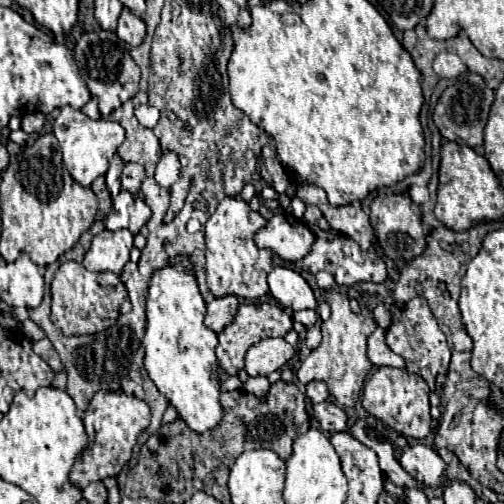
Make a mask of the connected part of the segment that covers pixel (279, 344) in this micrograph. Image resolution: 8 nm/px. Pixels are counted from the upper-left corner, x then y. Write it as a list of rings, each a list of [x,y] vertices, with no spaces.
[[[263,339],[247,351],[245,371],[251,377],[269,375],[273,371],[279,371],[293,355],[295,349],[285,339]]]

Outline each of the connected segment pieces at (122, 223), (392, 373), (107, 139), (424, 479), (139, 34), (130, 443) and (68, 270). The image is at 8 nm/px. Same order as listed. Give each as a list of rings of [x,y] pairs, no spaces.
[[[121,191],[113,199],[113,209],[105,219],[107,229],[129,229],[133,235],[141,231],[141,227],[149,221],[151,209],[139,195],[129,195],[129,191]]]
[[[381,367],[371,375],[371,387],[363,389],[363,409],[383,421],[393,431],[405,435],[405,437],[417,437],[423,439],[431,433],[431,413],[429,413],[429,387],[427,383],[405,371],[405,369],[391,369]]]
[[[65,105],[59,113],[59,117],[55,119],[53,133],[59,141],[59,147],[63,153],[63,163],[67,167],[67,171],[71,173],[73,181],[77,181],[79,185],[85,185],[85,187],[91,187],[91,183],[97,177],[107,173],[109,161],[113,159],[113,155],[117,153],[121,143],[125,141],[125,129],[119,123],[103,121],[103,119],[93,121],[83,111],[71,109],[69,105]]]
[[[413,445],[403,449],[399,457],[401,467],[411,473],[419,483],[429,485],[429,487],[439,487],[443,481],[443,471],[445,463],[437,455],[435,449],[425,447],[425,445]]]
[[[127,7],[123,9],[119,17],[119,27],[117,27],[117,37],[125,41],[129,47],[137,47],[145,39],[145,23],[143,19],[135,17]]]
[[[97,391],[83,417],[89,443],[75,459],[69,479],[75,485],[85,487],[105,477],[117,477],[121,469],[129,463],[133,447],[137,445],[137,437],[147,429],[149,419],[151,419],[149,405],[137,399],[135,395],[125,395],[123,391]]]
[[[67,261],[59,267],[53,283],[51,283],[51,321],[63,335],[91,335],[111,327],[117,317],[121,303],[127,299],[127,289],[119,281],[115,273],[91,273],[81,263]]]

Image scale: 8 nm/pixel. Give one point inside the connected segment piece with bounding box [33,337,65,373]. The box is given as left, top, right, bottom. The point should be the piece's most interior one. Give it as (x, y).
(43, 348)

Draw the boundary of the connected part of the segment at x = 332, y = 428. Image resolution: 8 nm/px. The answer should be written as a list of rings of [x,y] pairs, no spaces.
[[[331,401],[313,405],[313,415],[317,417],[321,429],[325,429],[329,433],[339,433],[339,431],[347,429],[347,419],[349,419],[347,413]]]

